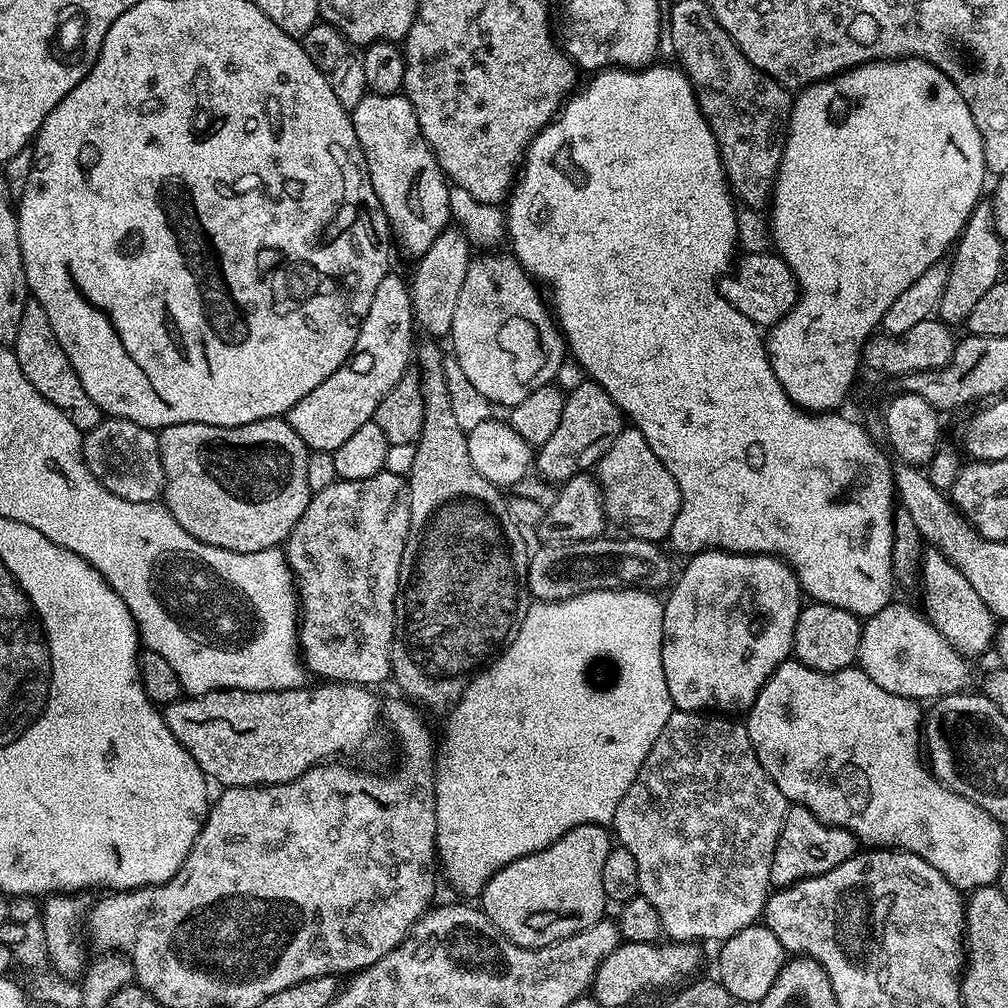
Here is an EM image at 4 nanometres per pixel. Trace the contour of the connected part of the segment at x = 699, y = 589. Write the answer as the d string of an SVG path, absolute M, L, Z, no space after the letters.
M705 550L697 552L695 556L687 561L684 569L679 569L674 583L671 585L672 593L668 600L663 601L664 606L664 645L662 646L662 674L666 674L666 690L670 690L673 709L681 712L704 712L705 710L715 710L720 714L743 713L751 708L756 700L756 695L760 693L760 687L768 681L774 674L774 670L779 664L789 659L793 655L792 643L794 642L794 630L800 617L802 607L802 589L796 580L796 575L792 573L792 567L779 556L750 556L739 552L725 552L723 550Z

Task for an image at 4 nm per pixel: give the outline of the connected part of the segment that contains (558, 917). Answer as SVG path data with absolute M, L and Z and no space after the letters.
M605 825L578 826L562 834L558 842L495 872L484 887L482 911L497 932L523 948L541 948L577 936L605 915L602 866L613 846L613 837Z

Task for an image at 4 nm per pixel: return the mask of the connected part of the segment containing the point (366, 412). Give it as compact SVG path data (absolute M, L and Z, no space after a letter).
M389 274L378 282L374 290L374 298L370 298L370 310L366 310L366 318L360 324L360 333L356 339L356 345L352 347L352 355L348 357L348 363L343 364L322 386L314 386L306 398L299 400L295 406L286 413L288 425L302 438L302 442L314 452L336 452L346 438L354 435L354 430L366 426L366 422L375 417L378 410L378 402L386 398L386 394L409 371L414 360L414 343L412 344L412 328L414 332L414 317L412 315L412 294L409 283Z

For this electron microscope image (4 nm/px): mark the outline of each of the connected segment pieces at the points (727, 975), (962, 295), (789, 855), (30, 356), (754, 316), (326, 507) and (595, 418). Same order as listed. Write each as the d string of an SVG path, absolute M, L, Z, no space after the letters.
M757 922L749 928L738 930L729 940L719 945L720 957L716 960L718 979L729 992L731 999L744 1004L759 1005L766 994L770 994L770 986L778 978L786 963L786 953L782 942L774 938L774 934L763 923Z
M973 218L968 221L960 239L954 245L946 290L940 299L938 316L945 324L963 325L968 319L970 310L974 310L974 305L978 303L978 298L982 298L982 294L986 294L986 290L990 290L990 286L994 286L1001 279L1000 263L1004 260L1004 247L1005 241L997 236L989 219Z
M792 804L782 822L778 846L774 846L774 862L770 866L772 888L789 888L799 880L826 874L826 870L842 866L842 862L856 855L857 851L858 841L851 832L832 824L823 824L808 808L803 808L801 804Z
M31 298L24 304L22 322L18 322L18 338L14 351L22 374L26 374L26 382L30 382L30 386L34 386L34 390L38 390L38 394L42 394L46 402L58 406L58 410L62 410L62 414L66 414L66 418L74 422L80 433L88 432L100 424L100 408L94 398L90 398L90 394L82 390L82 382L74 366L70 366L62 346L54 338L54 330L50 326L50 318L46 318L46 310L42 310L39 302Z
M770 252L741 255L733 270L717 279L717 288L720 296L726 298L739 313L762 328L776 324L783 318L796 304L799 296L795 271L783 257Z
M383 471L374 474L374 478L362 478L361 480L337 479L326 490L314 492L312 500L306 506L302 518L294 526L294 530L288 535L286 541L286 555L288 566L292 569L296 594L298 597L298 652L302 657L302 663L309 673L317 672L320 678L328 682L343 682L345 684L362 684L365 686L377 686L392 674L392 635L396 629L396 594L399 592L398 574L401 572L400 563L404 547L408 541L410 528L410 502L408 501L407 479L398 474L390 474Z
M584 383L565 395L558 427L554 429L554 434L550 434L550 438L546 438L544 444L539 445L535 453L535 471L540 471L548 480L563 482L599 464L601 456L612 445L616 435L626 427L625 417L610 394L606 394L606 390L599 384Z

